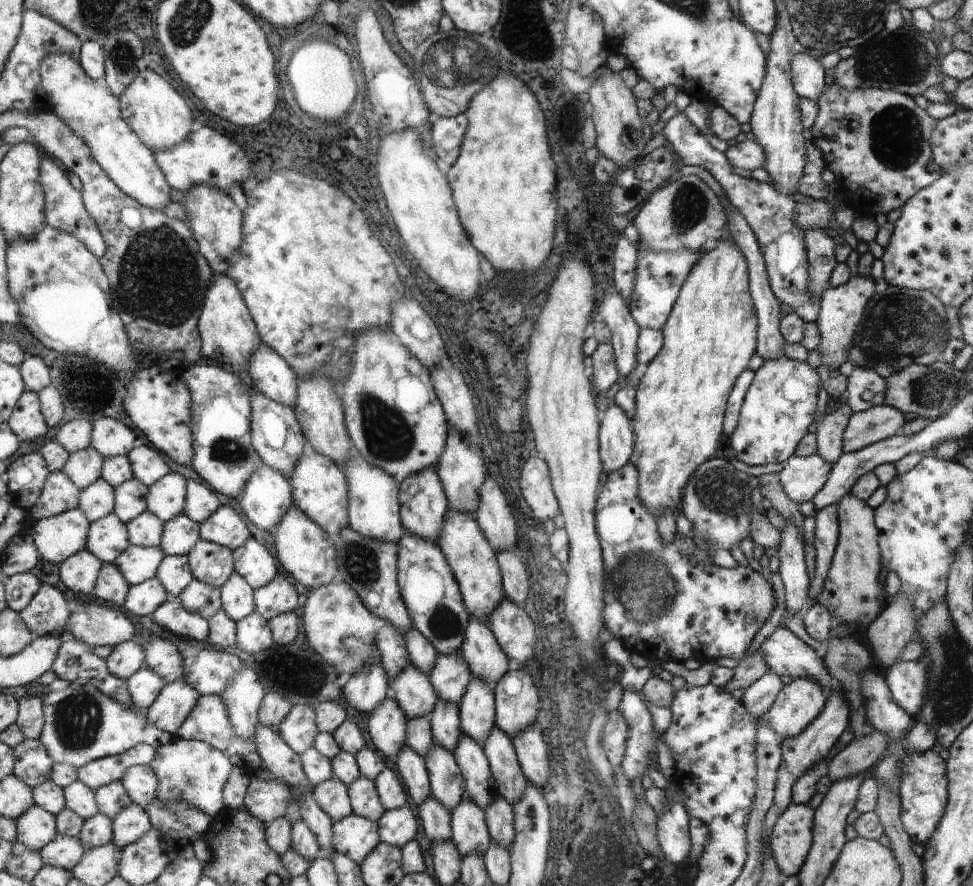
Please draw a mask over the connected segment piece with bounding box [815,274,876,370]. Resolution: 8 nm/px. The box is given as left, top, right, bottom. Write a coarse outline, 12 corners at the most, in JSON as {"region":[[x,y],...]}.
{"region":[[874,275],[821,294],[815,323],[824,366],[848,361],[856,326],[875,295]]}

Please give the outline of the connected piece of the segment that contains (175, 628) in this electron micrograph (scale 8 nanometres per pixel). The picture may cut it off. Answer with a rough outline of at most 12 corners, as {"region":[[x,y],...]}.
{"region":[[180,597],[154,614],[178,636],[208,643],[211,621],[190,612]]}

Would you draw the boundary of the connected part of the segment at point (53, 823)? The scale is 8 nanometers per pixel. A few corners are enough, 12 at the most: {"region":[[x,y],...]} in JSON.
{"region":[[35,805],[18,820],[18,838],[44,850],[58,816]]}

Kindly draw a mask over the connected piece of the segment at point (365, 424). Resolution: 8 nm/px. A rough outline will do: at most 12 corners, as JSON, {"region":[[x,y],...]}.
{"region":[[390,330],[356,338],[354,450],[398,484],[439,462],[434,378]]}

